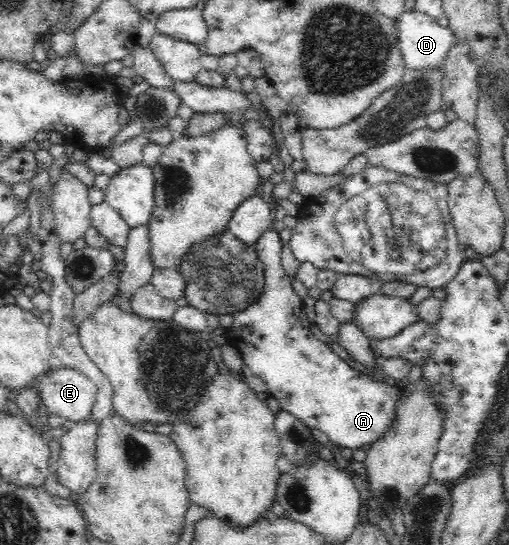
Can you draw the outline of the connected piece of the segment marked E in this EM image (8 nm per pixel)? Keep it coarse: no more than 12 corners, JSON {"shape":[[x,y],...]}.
{"shape":[[62,366],[44,374],[47,409],[70,424],[91,418],[100,392]]}

